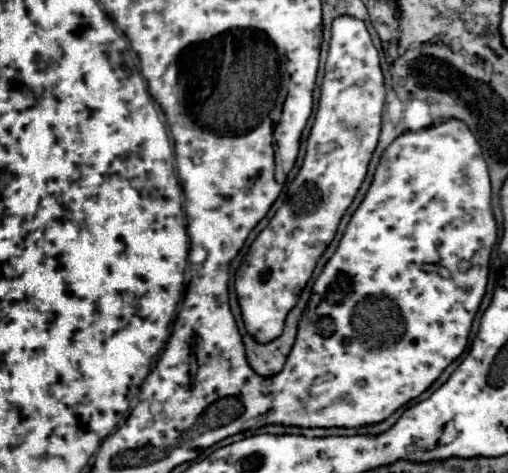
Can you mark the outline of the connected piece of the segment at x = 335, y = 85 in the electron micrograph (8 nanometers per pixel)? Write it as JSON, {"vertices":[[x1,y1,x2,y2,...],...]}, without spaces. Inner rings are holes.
{"vertices":[[337,17,333,21,333,37,325,61,325,77,321,85,319,109,307,139,307,153,303,167,299,175,291,181,283,205,271,217,269,225,257,235,235,275,235,287,245,329,253,339,259,339,259,343,271,343,271,339,277,339,283,333,283,323,287,313,291,311,291,307,295,307,303,287,311,279,317,259,325,253,327,245,337,233,337,225,343,213,355,199,367,175,369,159,377,147,383,103,385,103,385,85,379,67,379,55,377,49,373,47,365,23,355,17]]}

